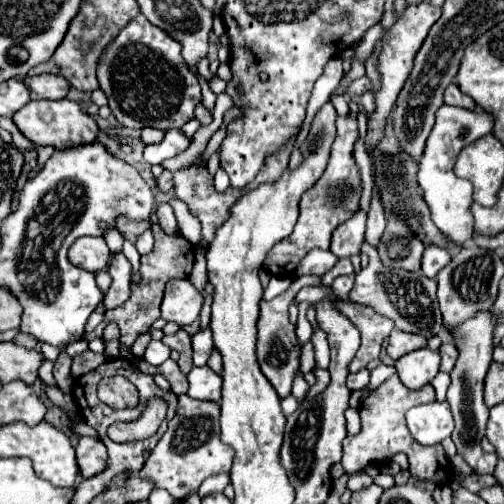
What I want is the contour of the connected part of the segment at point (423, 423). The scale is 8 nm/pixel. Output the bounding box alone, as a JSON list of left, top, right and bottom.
[406,400,454,446]

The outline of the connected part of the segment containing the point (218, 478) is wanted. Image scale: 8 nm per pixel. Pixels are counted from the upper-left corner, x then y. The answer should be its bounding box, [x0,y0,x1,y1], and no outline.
[198,474,230,496]

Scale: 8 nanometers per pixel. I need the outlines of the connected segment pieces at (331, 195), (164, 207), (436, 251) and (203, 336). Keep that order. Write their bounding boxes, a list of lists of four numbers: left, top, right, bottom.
[[264,102,362,276],[156,204,178,232],[422,246,450,278],[192,328,214,366]]

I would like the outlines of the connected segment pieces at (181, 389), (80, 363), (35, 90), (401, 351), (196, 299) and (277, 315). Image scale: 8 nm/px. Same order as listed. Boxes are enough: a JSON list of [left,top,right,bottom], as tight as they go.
[[142,360,188,396],[72,350,106,378],[24,74,70,100],[388,330,426,360],[162,278,202,326],[256,276,316,398]]

